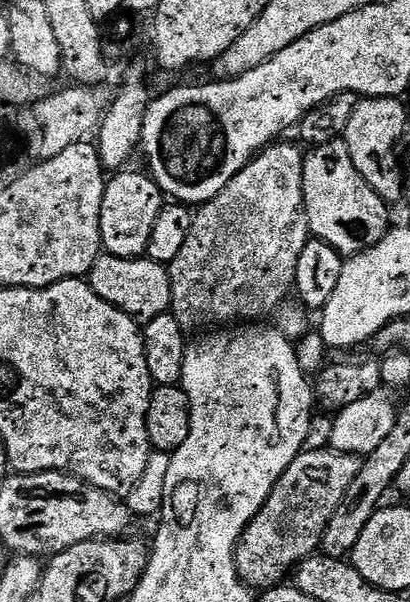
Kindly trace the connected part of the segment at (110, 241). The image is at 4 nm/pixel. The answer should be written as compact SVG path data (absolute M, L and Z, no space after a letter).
M117 171L106 180L103 203L99 211L102 250L116 257L131 259L149 252L151 230L163 204L163 192L148 172Z

